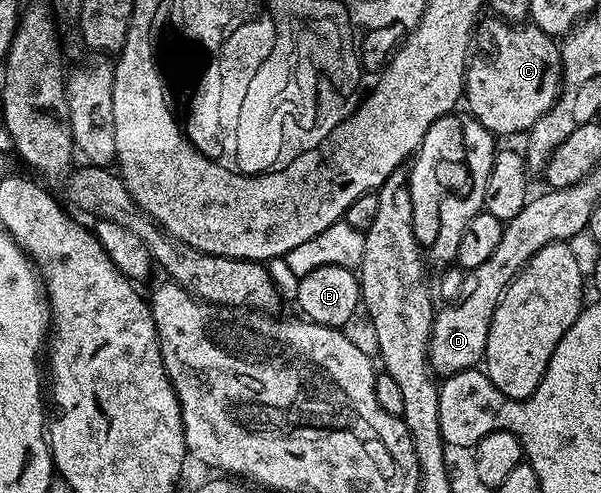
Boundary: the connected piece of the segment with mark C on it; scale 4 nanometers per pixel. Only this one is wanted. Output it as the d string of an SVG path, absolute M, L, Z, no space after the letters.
M501 18L483 19L477 25L476 35L473 37L473 52L466 65L466 87L464 89L464 104L470 107L469 115L480 122L480 126L484 126L488 131L493 132L495 137L510 136L513 132L529 133L532 125L536 122L536 118L540 118L553 104L558 100L558 94L562 90L562 54L559 45L556 43L555 37L549 36L544 30L533 26L515 26Z

